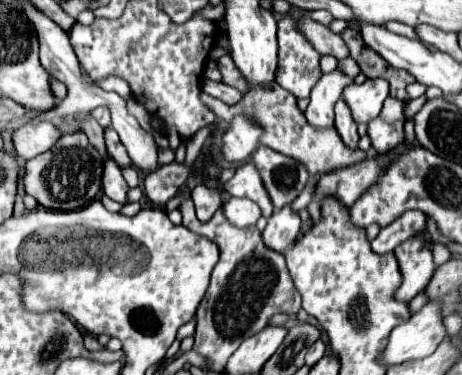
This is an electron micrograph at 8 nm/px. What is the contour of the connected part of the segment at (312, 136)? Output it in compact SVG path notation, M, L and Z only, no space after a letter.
M273 81L273 87L269 87L269 91L249 91L241 99L239 105L225 105L223 101L219 101L207 93L201 93L201 101L225 123L229 123L229 119L233 119L233 115L241 115L241 111L253 111L253 119L257 119L261 123L261 129L265 131L265 135L261 135L261 145L267 145L283 155L289 155L289 157L301 161L309 169L311 175L329 173L333 169L347 167L347 165L357 163L367 157L367 153L363 153L361 149L351 151L349 147L345 147L345 143L341 143L341 137L333 127L321 129L321 131L317 131L315 127L309 127L305 115L297 107L297 99L293 95L289 95L289 91L279 87L275 81Z

